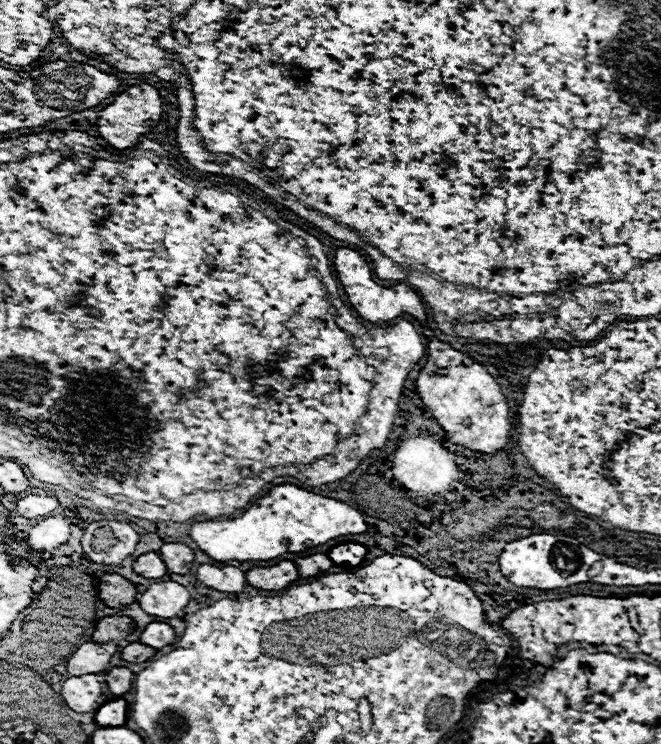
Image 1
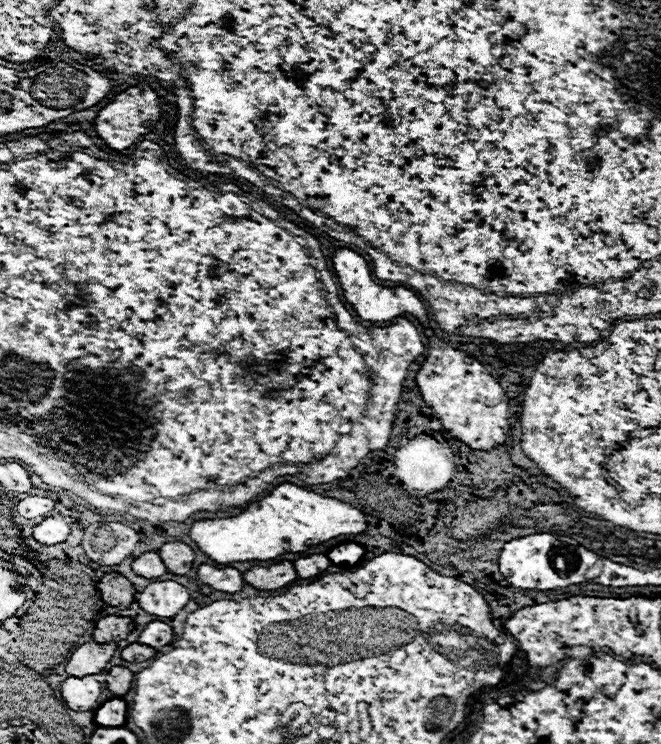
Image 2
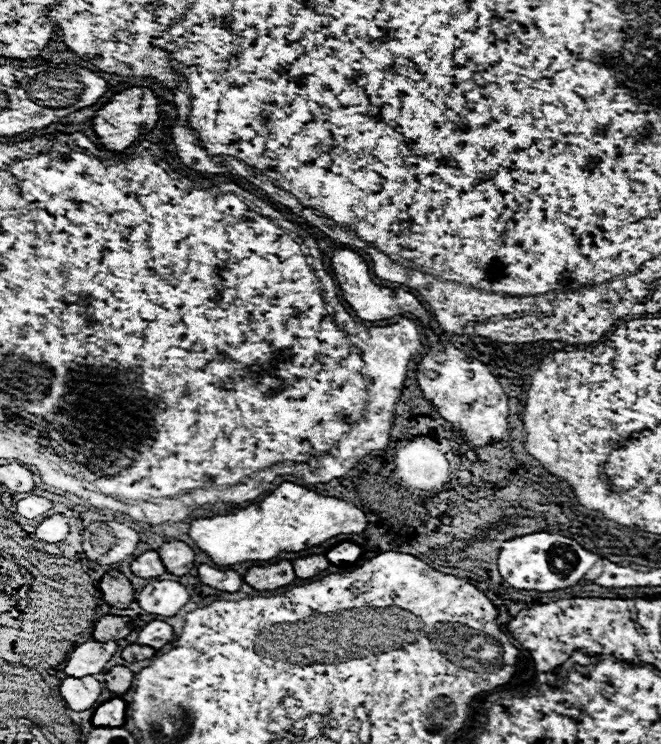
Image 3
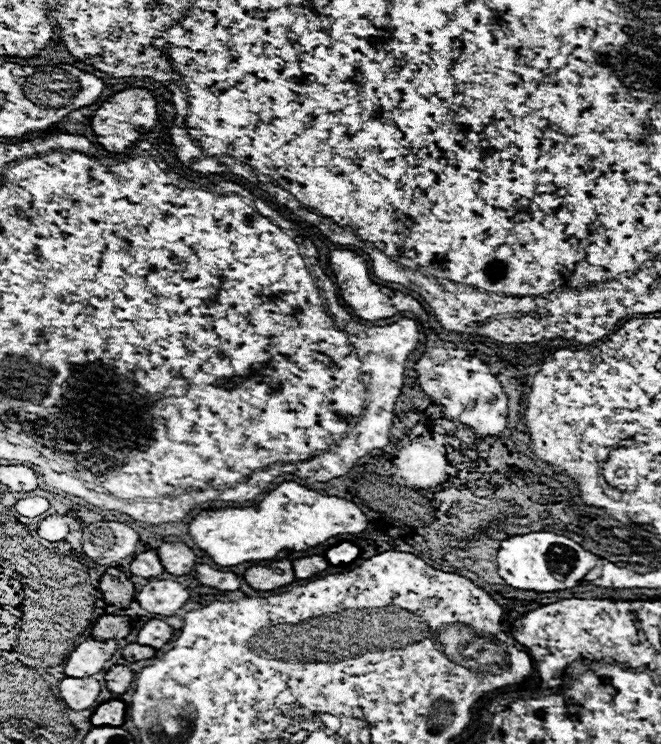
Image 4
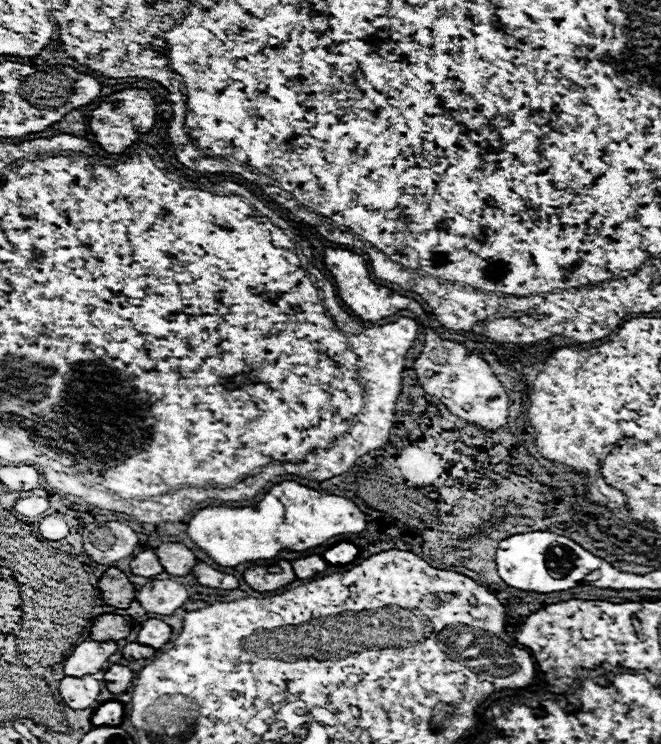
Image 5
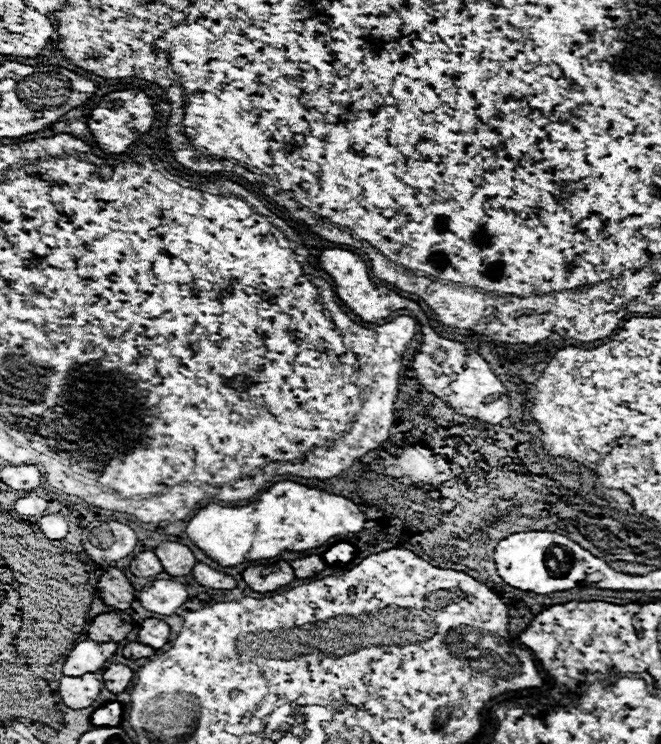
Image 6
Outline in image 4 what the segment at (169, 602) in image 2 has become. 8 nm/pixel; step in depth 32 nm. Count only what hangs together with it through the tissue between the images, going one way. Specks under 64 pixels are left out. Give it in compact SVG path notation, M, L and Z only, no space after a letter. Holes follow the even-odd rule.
M150 580L134 598L150 614L174 616L190 596L186 588L174 580Z

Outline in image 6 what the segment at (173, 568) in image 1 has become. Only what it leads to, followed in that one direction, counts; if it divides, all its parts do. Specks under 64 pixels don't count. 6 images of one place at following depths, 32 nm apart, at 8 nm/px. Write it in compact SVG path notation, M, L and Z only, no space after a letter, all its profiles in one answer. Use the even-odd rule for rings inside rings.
M162 542L158 548L154 548L154 552L160 558L164 572L168 572L170 576L186 576L196 564L190 548L180 542Z

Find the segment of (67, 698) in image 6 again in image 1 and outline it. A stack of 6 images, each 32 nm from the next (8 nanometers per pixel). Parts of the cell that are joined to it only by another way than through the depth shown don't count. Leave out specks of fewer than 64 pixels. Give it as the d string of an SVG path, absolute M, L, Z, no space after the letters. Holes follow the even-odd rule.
M96 674L70 676L62 684L62 698L74 712L92 712L98 708L98 696L102 694L102 684Z

